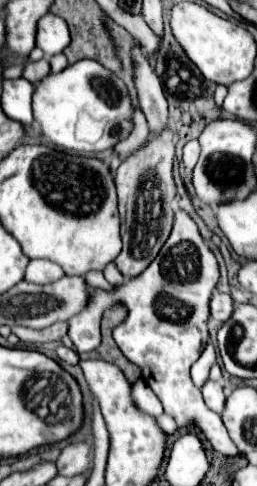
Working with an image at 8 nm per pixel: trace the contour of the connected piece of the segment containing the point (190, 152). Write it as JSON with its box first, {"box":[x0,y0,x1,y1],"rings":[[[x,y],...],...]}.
{"box":[184,139,200,169],"rings":[[[196,139],[188,141],[184,145],[184,165],[186,165],[186,169],[194,169],[198,157],[200,157],[200,143]]]}

